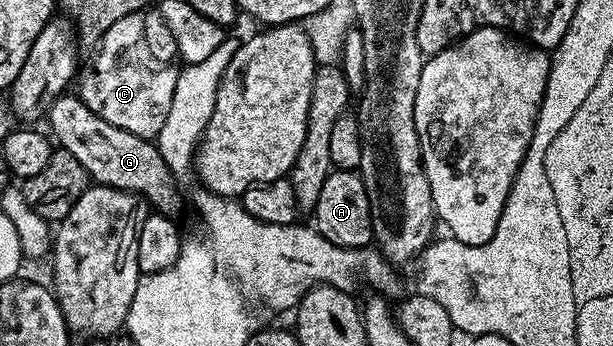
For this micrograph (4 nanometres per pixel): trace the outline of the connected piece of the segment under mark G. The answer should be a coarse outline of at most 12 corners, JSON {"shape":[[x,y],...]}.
{"shape":[[78,95],[47,113],[54,141],[94,183],[178,217],[178,181],[156,143]]}

